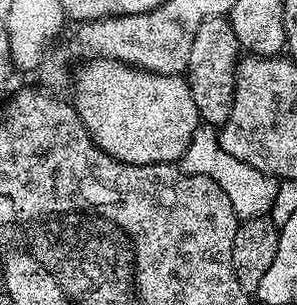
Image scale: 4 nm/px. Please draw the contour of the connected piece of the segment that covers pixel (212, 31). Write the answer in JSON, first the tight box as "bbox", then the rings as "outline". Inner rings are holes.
{"bbox":[187,17,242,123],"outline":[[[220,17],[207,19],[203,27],[194,31],[189,41],[189,72],[187,80],[193,96],[193,107],[198,122],[223,123],[231,119],[233,96],[236,89],[236,71],[242,42],[232,20]],[[237,52],[239,53],[237,55]]]}

